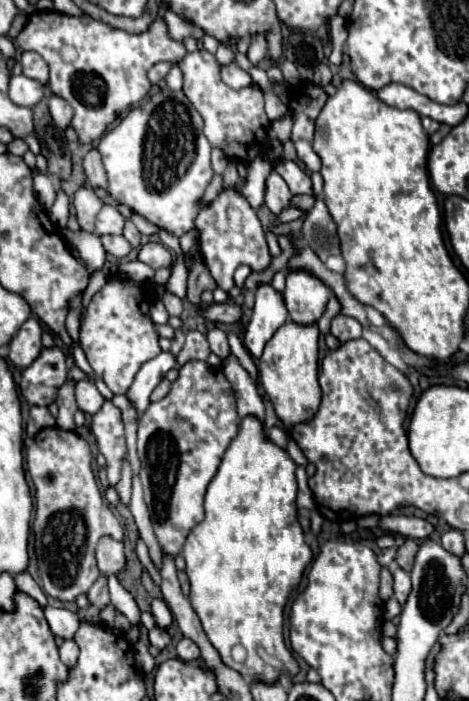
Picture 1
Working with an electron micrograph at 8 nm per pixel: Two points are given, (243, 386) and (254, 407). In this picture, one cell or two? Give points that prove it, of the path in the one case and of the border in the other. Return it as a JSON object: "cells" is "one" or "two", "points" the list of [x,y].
{"cells":"one","points":[[247,397]]}

